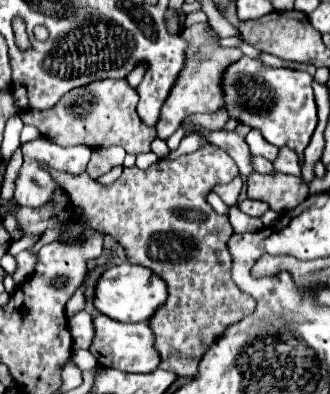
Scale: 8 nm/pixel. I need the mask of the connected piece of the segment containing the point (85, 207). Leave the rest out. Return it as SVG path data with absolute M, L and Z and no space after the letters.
M205 144L193 154L185 154L175 160L169 160L169 158L157 160L147 170L139 170L137 166L123 168L123 174L109 186L99 184L87 172L73 176L69 172L59 172L49 166L41 166L41 168L47 170L57 180L57 184L61 184L61 188L71 196L71 202L83 210L89 222L89 228L93 232L111 236L117 244L125 248L127 260L131 264L145 266L151 272L157 272L157 276L165 280L169 296L147 322L155 336L155 350L161 356L159 368L171 370L177 376L185 376L185 378L195 376L197 360L201 360L205 348L229 324L245 318L255 308L255 300L251 296L245 296L229 276L231 256L225 248L225 240L233 234L231 224L225 216L219 216L207 202L207 194L216 185L232 181L239 175L237 164L233 164L233 158L223 148Z

